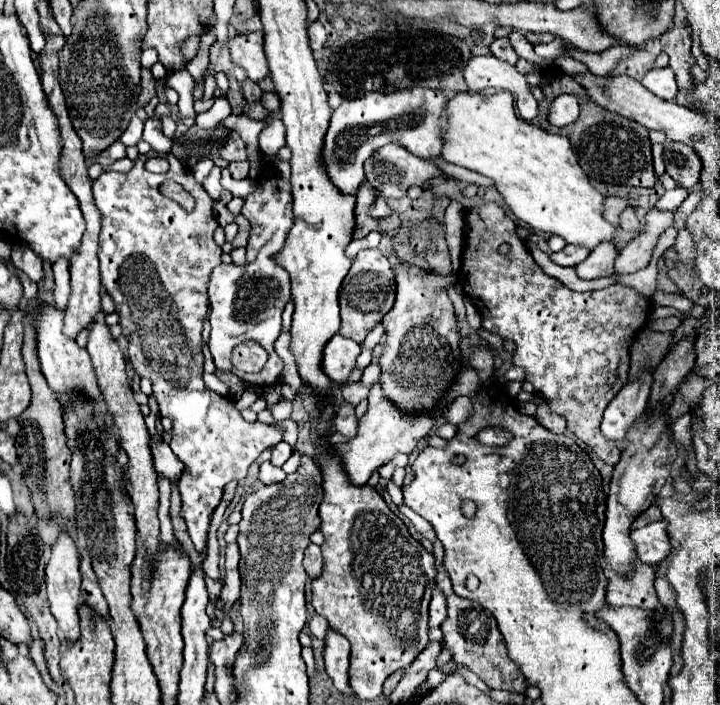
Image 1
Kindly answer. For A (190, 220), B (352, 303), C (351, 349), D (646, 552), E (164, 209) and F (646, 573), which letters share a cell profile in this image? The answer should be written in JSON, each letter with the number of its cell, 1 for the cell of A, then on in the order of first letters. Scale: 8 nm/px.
{"A":1,"B":2,"C":3,"D":4,"E":1,"F":5}

